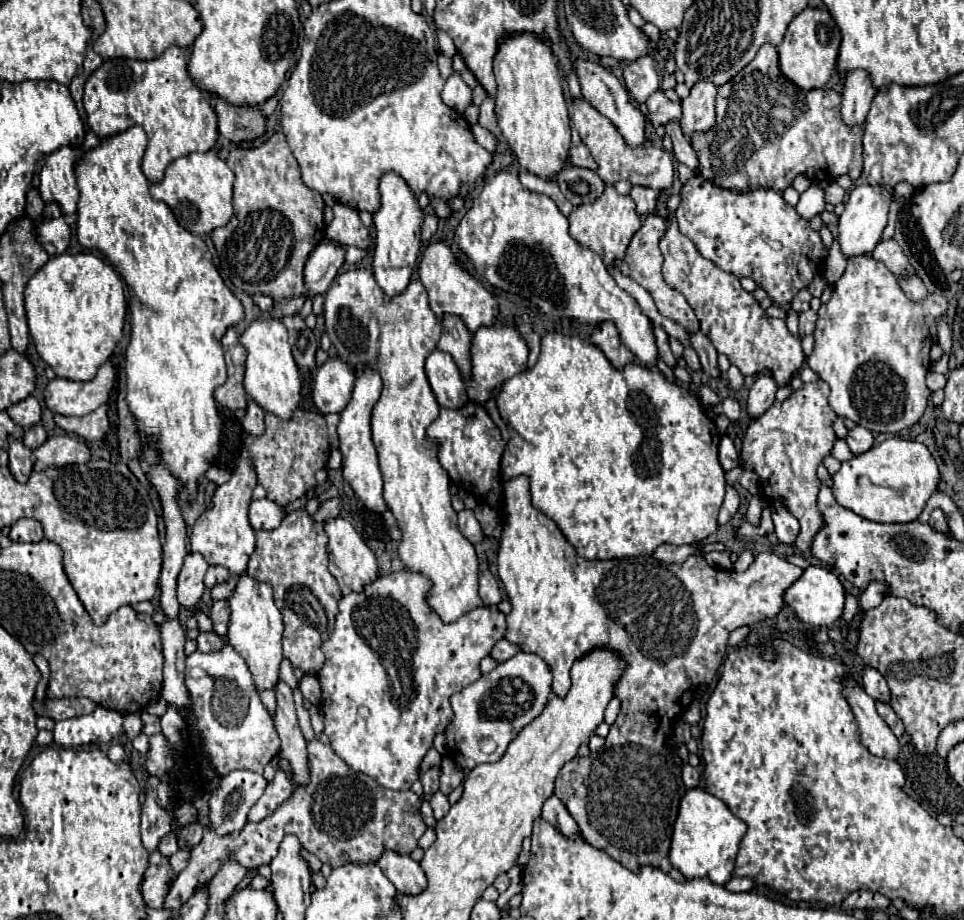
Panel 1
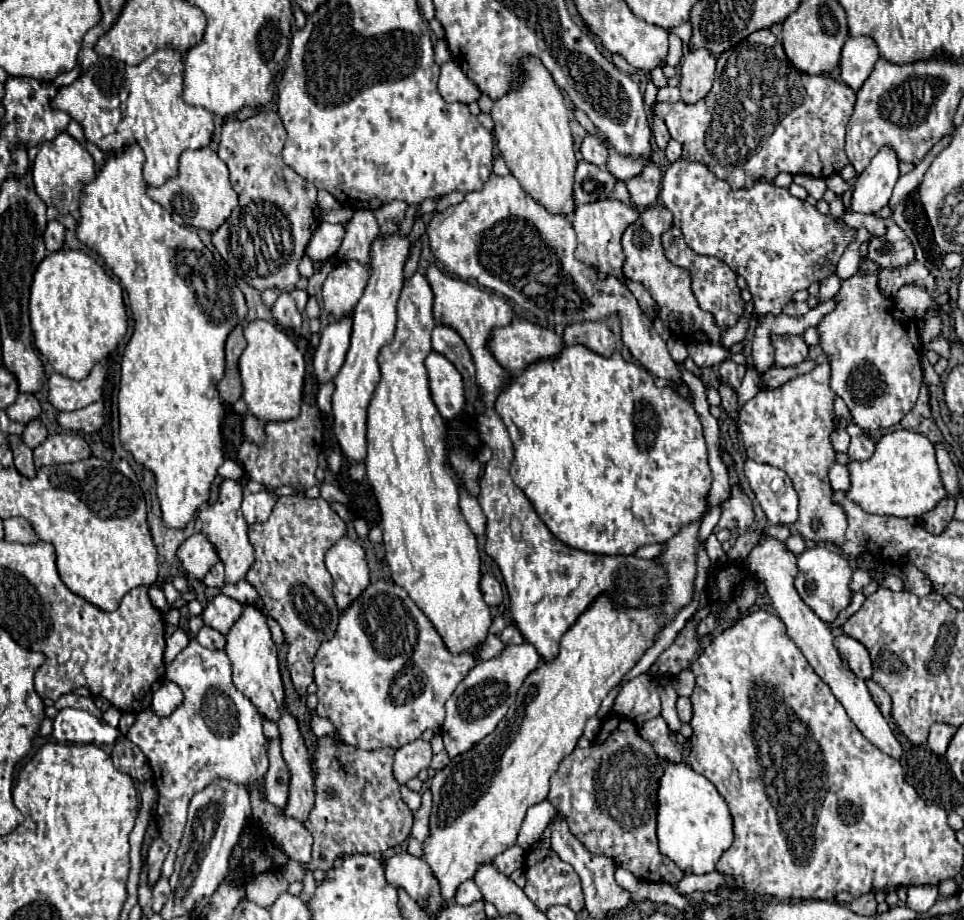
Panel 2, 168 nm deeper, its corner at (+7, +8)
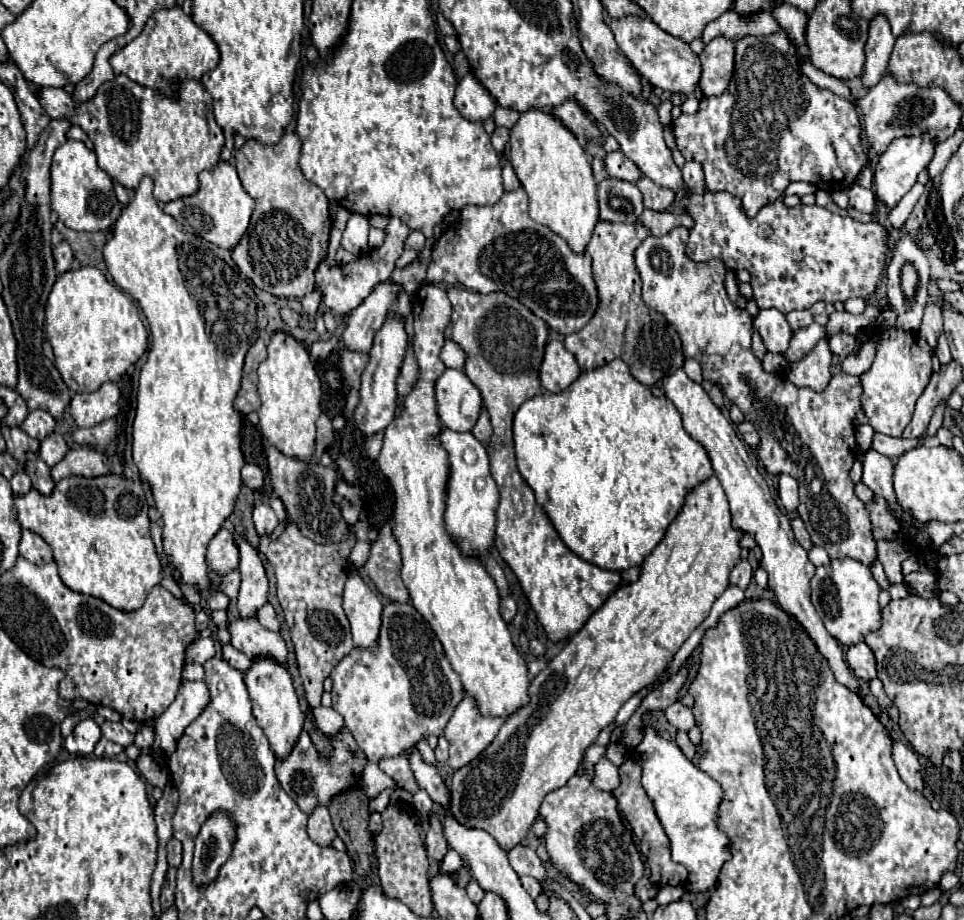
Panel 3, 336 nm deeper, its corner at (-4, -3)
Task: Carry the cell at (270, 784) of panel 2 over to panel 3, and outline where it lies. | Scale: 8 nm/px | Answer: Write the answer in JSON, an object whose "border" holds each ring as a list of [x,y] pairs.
{"border":[[[343,728],[339,734],[329,736],[329,742],[333,744],[333,754],[329,758],[321,756],[315,750],[315,744],[311,740],[311,736],[307,732],[301,732],[299,742],[295,744],[293,752],[289,754],[287,760],[279,762],[275,772],[277,772],[277,780],[283,786],[283,790],[299,804],[299,808],[307,814],[311,814],[317,806],[329,806],[329,802],[339,796],[345,794],[347,790],[355,788],[357,782],[361,780],[363,768],[367,764],[367,756],[365,752],[355,744],[355,738],[351,736],[351,732],[347,728]]]}

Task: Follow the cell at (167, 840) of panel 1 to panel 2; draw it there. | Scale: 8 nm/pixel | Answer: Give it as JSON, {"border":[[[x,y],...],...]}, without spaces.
{"border":[[[160,835],[154,837],[152,843],[150,843],[150,847],[148,847],[148,867],[150,867],[148,883],[150,883],[150,887],[154,887],[154,883],[160,877],[160,869],[162,869],[166,853],[168,853],[168,845],[164,845],[164,839]]]}

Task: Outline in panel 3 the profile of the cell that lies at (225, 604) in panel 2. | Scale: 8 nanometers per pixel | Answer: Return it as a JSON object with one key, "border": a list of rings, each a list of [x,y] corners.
{"border":[[[257,618],[231,622],[229,632],[231,644],[251,660],[255,660],[255,656],[271,656],[271,660],[279,660],[279,664],[287,666],[287,648],[281,634],[263,628]]]}

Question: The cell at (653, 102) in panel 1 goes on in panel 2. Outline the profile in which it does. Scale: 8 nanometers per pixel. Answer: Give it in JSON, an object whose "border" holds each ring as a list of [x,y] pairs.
{"border":[[[760,29],[734,49],[722,53],[716,63],[716,79],[712,91],[698,103],[656,103],[656,115],[664,119],[672,139],[682,143],[682,157],[704,163],[718,179],[726,181],[734,191],[752,187],[756,181],[772,183],[778,173],[804,173],[812,177],[830,177],[840,173],[850,161],[844,153],[844,133],[852,117],[854,91],[826,75],[808,75],[798,71],[784,55],[782,43],[774,31]]]}

